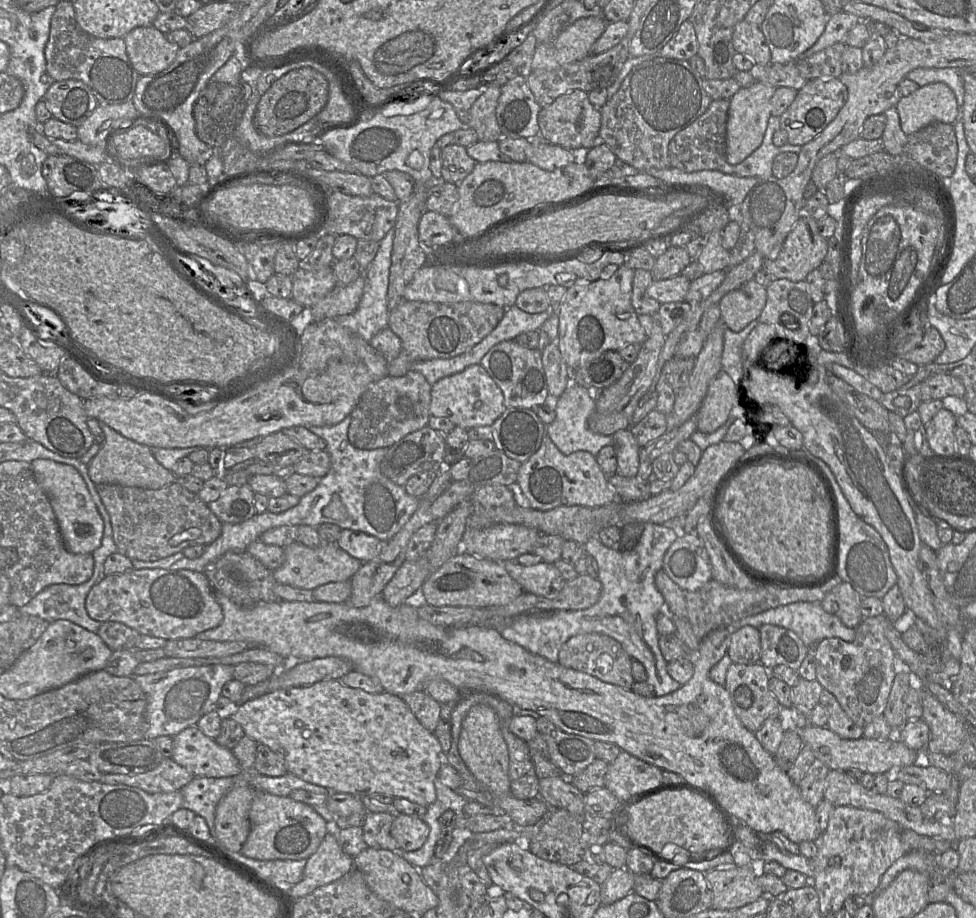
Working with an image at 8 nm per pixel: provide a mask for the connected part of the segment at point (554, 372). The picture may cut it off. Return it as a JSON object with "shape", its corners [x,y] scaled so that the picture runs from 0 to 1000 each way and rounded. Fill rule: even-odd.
{"shape":[[[565,373],[557,379],[554,392],[563,429],[573,434],[584,417],[584,403],[575,388],[571,373]]]}

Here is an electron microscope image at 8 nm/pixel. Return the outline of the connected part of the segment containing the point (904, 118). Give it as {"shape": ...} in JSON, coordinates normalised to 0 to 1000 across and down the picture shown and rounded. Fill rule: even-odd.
{"shape":[[[965,89],[943,94],[930,105],[922,107],[918,119],[923,141],[928,147],[957,133],[977,135],[982,125],[978,102]]]}

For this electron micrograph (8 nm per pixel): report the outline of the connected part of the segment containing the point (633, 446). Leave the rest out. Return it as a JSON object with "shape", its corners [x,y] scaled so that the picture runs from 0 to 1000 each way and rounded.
{"shape":[[[636,467],[627,477],[632,499],[631,515],[639,520],[651,520],[655,510],[656,487],[650,474],[645,467]]]}

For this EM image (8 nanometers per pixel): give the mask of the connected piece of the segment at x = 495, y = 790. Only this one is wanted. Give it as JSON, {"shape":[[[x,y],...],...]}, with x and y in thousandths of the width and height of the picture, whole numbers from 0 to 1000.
{"shape":[[[489,767],[478,776],[472,791],[469,817],[482,841],[503,863],[506,869],[506,879],[519,888],[525,898],[542,900],[561,889],[565,880],[553,868],[535,871],[525,866],[522,846],[522,819],[513,798],[511,783],[502,769]]]}

